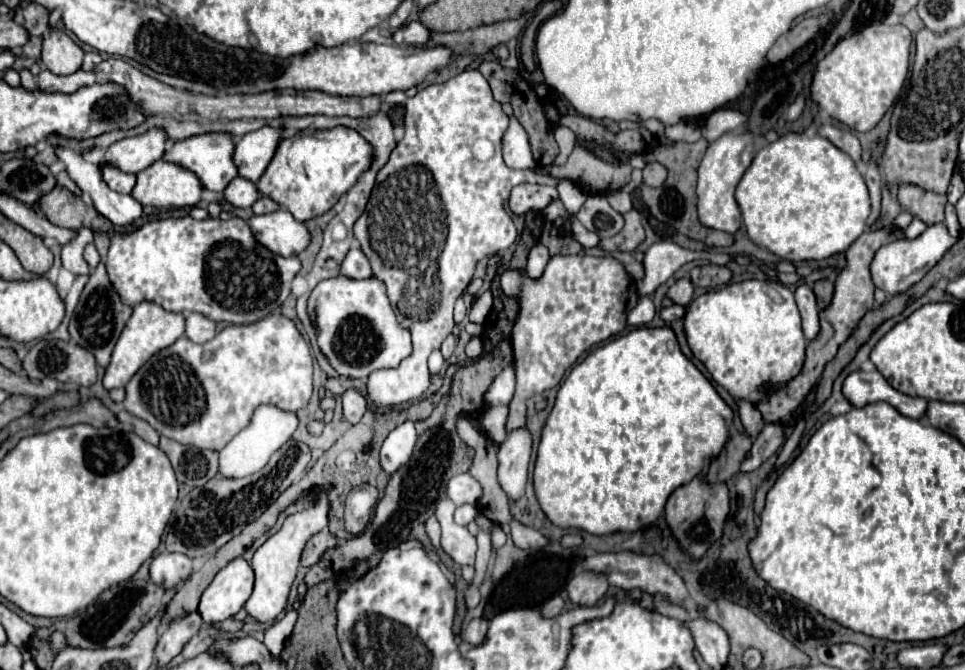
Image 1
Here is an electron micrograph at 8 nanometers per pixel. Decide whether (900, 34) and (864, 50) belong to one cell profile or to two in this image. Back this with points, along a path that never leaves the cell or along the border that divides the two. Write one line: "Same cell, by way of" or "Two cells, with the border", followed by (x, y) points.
Same cell, by way of (880, 37)

